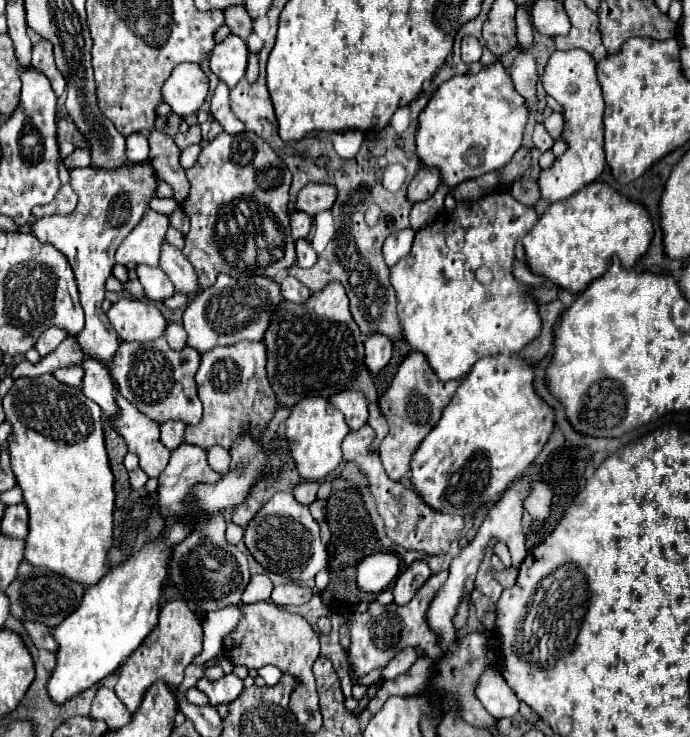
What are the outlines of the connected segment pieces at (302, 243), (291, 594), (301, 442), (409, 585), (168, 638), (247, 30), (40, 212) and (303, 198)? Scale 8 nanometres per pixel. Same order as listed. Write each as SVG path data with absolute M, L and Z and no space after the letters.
M307 239L295 241L295 253L297 253L297 265L299 267L313 267L317 261L317 253L313 251L313 247Z
M287 583L273 587L271 593L271 603L281 605L281 607L291 607L291 605L305 605L311 599L311 589L297 585L297 583Z
M309 397L291 407L291 413L285 421L285 439L289 443L291 457L299 475L309 481L319 481L327 477L343 459L341 443L347 433L349 425L345 423L341 411L337 411L337 407L333 407L327 399Z
M415 561L411 567L407 567L399 577L397 577L397 581L395 581L395 585L393 585L393 601L397 603L397 605L405 605L405 603L409 603L411 599L413 599L413 595L417 593L417 589L429 579L429 575L431 575L431 571L429 571L429 567L425 565L425 563L421 563L421 561Z
M171 599L161 607L157 627L145 637L139 649L121 665L119 677L115 683L117 697L125 703L125 707L135 713L141 705L145 691L157 681L163 679L167 685L179 685L183 681L183 669L191 663L191 659L201 651L203 645L203 627L195 613L181 599Z
M243 5L227 7L225 25L231 29L233 35L237 35L241 39L247 39L253 33L253 19L249 17L249 13L245 11Z
M63 185L57 193L57 197L49 205L37 205L33 207L33 217L43 217L43 215L67 215L73 213L77 207L77 195L71 189L71 185Z
M311 183L299 191L297 201L295 201L295 209L315 217L319 211L329 209L335 203L335 199L337 199L337 191L331 185Z

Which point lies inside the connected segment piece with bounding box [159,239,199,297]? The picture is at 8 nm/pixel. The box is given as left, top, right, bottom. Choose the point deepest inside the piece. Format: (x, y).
(173, 262)

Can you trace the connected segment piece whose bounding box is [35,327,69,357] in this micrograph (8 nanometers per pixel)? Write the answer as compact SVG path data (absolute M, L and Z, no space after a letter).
M51 327L51 329L47 329L47 331L37 339L35 349L39 351L41 357L45 357L45 355L49 355L51 351L55 351L55 349L59 347L59 343L61 343L67 335L69 335L69 331L61 329L61 327Z

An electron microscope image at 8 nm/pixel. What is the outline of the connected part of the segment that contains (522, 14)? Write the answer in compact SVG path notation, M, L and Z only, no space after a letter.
M525 7L517 9L517 35L519 35L519 45L521 47L529 47L533 43L529 13L525 11Z

